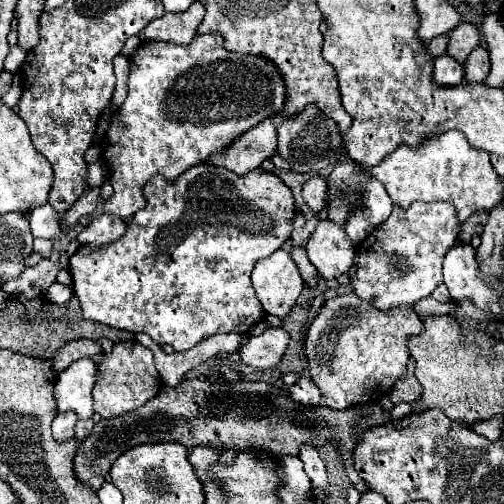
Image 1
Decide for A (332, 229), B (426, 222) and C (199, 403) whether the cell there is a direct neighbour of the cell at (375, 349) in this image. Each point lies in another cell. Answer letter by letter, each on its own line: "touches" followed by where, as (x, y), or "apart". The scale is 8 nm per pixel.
A: apart
B: touches (378, 308)
C: touches (349, 407)

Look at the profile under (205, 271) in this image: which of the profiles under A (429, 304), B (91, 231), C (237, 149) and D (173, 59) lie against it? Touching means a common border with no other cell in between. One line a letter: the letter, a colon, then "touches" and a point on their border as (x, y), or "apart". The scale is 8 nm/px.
A: apart
B: touches (108, 244)
C: touches (230, 170)
D: touches (166, 179)

